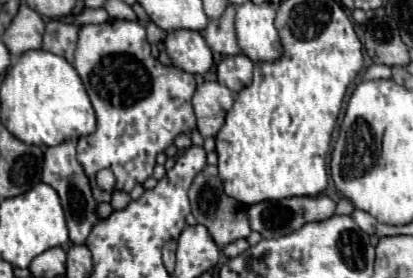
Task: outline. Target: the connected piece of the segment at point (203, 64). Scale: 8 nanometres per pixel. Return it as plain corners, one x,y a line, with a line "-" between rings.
175,29
167,33
165,51
173,65
187,73
207,73
213,65
213,55
199,31

